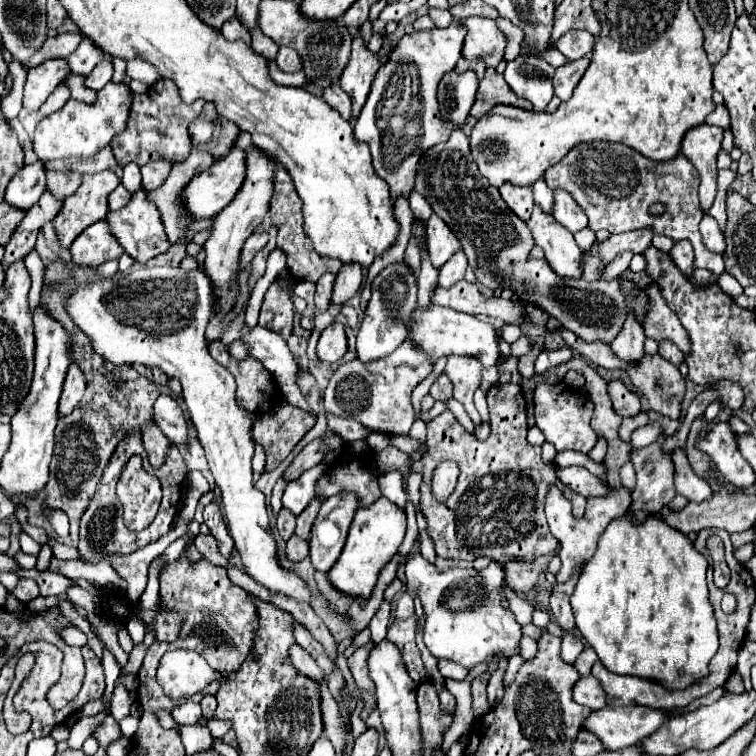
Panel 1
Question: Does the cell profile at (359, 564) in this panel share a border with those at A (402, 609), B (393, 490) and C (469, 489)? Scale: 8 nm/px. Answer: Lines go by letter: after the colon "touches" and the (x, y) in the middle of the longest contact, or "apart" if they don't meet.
A: apart
B: touches (393, 503)
C: apart

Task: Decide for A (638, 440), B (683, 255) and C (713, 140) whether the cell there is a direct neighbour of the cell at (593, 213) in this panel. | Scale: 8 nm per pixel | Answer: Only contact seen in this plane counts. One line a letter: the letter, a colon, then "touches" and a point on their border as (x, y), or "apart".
A: apart
B: touches (691, 247)
C: touches (699, 179)

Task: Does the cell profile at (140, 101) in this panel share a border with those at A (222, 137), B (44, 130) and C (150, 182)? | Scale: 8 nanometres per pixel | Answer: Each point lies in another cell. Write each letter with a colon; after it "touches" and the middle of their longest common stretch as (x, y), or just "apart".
A: touches (191, 122)
B: touches (126, 121)
C: touches (157, 160)

